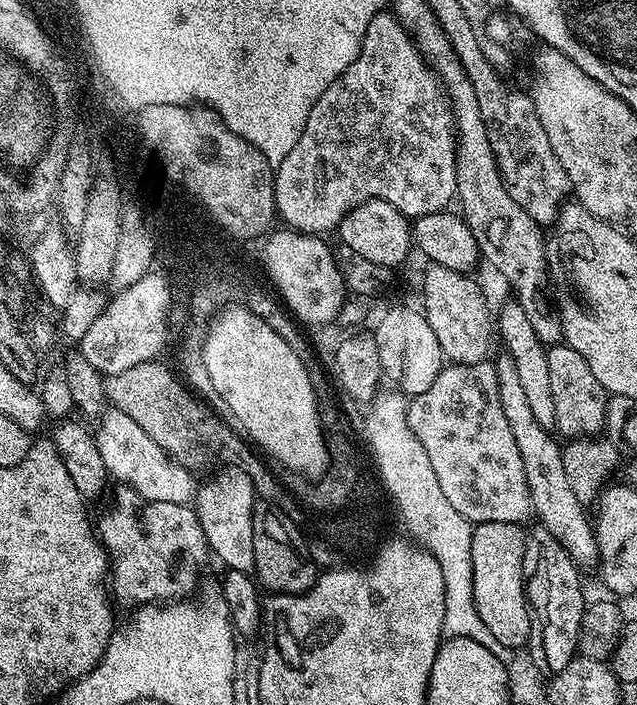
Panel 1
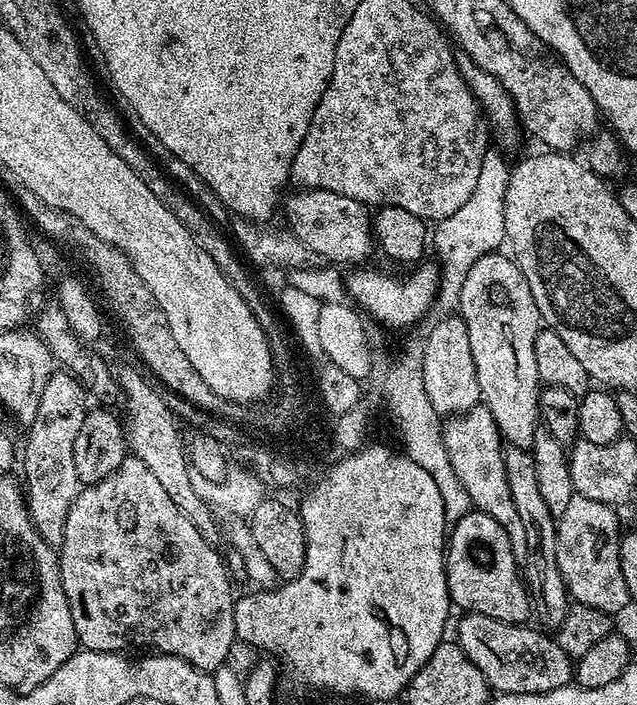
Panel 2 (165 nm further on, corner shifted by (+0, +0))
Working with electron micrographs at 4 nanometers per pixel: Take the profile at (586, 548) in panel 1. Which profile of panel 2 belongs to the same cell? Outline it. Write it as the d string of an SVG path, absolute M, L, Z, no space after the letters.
M494 251L489 256L478 258L478 262L470 266L470 274L466 274L466 282L462 282L458 315L466 322L466 335L470 338L470 354L474 356L474 370L483 407L490 410L505 445L531 449L534 434L541 423L537 403L542 385L534 359L534 338L538 338L542 331L542 321L534 294L530 294L530 282L526 282L515 260L500 255L499 251Z

